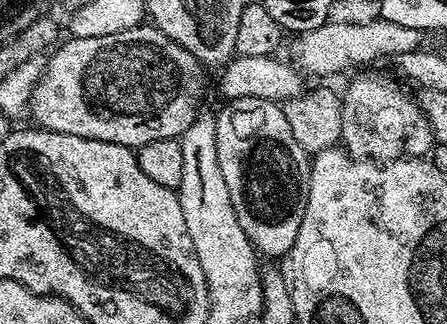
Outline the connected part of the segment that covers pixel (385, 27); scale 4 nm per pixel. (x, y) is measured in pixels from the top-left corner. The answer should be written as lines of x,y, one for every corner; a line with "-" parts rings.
380,18
365,20
362,24
333,24
327,22
310,32
302,32
293,44
293,56
296,67
302,73
314,72
317,76
333,76
352,64
369,66
372,60
380,56
393,58
399,54
407,54
411,50
422,47
422,29
399,26
395,22
387,22

